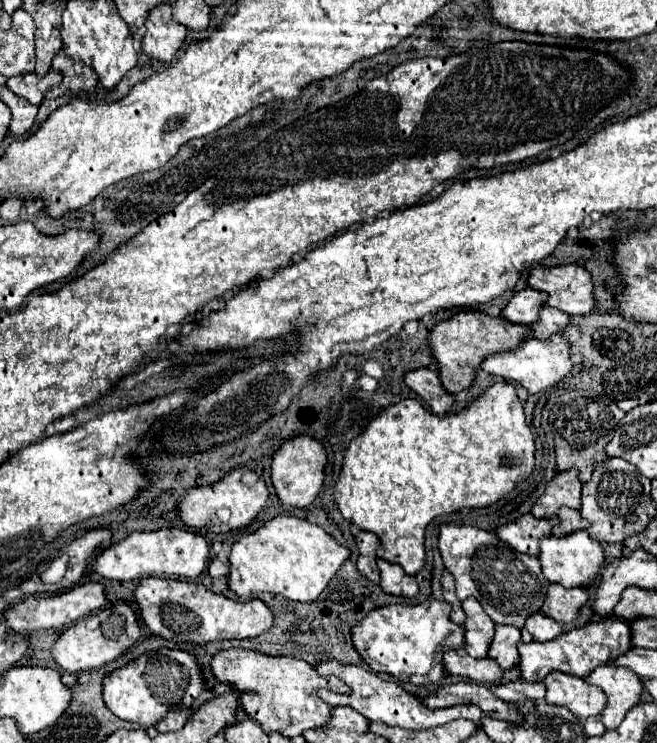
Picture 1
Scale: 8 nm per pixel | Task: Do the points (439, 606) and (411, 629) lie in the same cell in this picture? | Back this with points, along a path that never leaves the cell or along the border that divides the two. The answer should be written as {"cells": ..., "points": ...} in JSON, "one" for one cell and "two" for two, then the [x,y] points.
{"cells":"one","points":[[413,628]]}

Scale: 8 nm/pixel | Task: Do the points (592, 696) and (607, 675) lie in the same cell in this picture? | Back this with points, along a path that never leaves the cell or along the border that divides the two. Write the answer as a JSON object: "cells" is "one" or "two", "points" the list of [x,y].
{"cells":"two","points":[[585,679],[585,682],[588,682],[593,686],[598,686],[607,697],[607,703],[605,704],[604,710],[601,712],[600,717]]}

